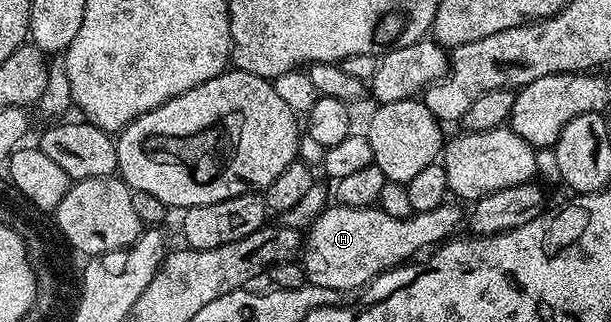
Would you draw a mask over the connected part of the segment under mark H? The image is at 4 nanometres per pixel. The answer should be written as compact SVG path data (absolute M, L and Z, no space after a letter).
M339 203L329 204L314 224L308 226L303 238L302 264L307 280L327 289L363 290L380 273L411 262L417 255L449 240L459 230L456 228L460 225L461 206L456 205L445 203L434 207L434 211L395 217L370 205L346 207Z

